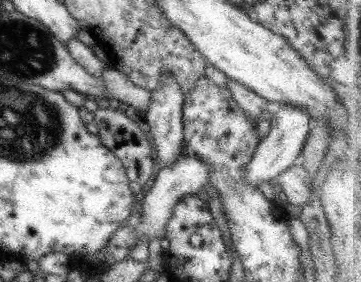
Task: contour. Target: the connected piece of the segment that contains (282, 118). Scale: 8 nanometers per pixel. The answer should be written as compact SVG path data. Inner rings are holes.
M287 103L274 105L269 113L270 128L268 136L259 140L252 159L243 171L243 182L247 186L257 189L262 183L268 183L285 169L299 162L303 146L308 140L311 121L311 115L307 115L301 107L287 105Z

